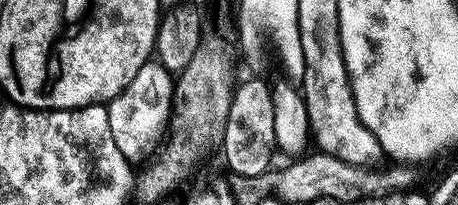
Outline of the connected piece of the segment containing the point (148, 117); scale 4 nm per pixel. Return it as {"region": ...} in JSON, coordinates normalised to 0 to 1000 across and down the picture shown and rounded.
{"region":[[[328,298],[310,317],[310,337],[301,337],[301,361],[293,371],[293,395],[284,395],[284,415],[275,415],[275,434],[266,434],[266,454],[234,507],[249,707],[258,707],[266,766],[275,766],[282,795],[312,800],[352,732],[371,639],[378,468],[378,351],[358,332],[347,298]]]}

